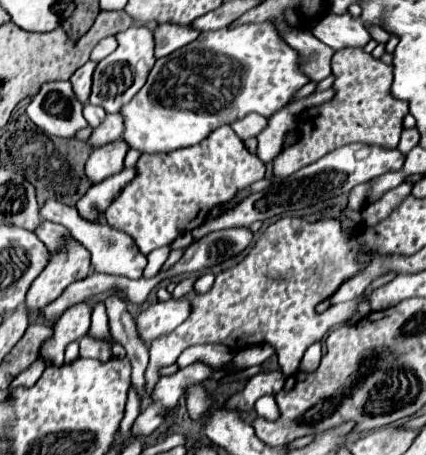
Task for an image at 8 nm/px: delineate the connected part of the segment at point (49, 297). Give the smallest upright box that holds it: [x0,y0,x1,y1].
[27,241,91,311]

